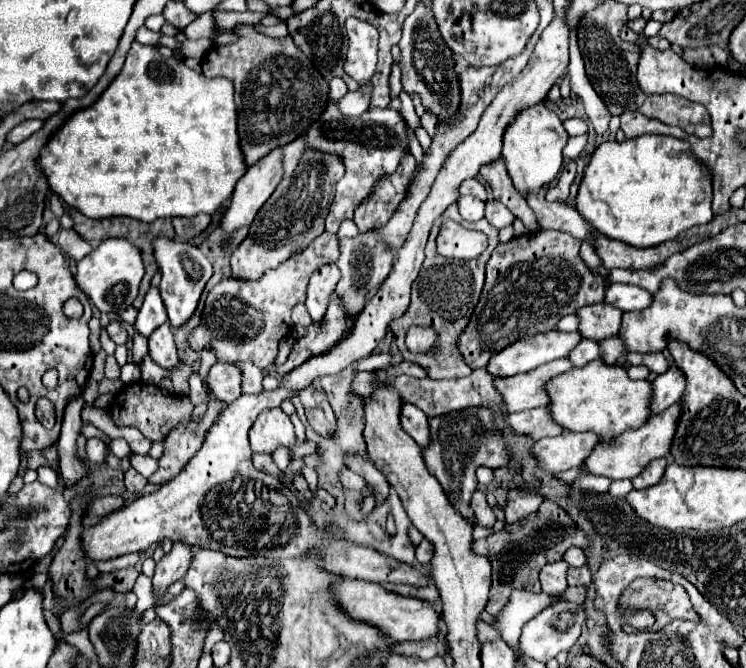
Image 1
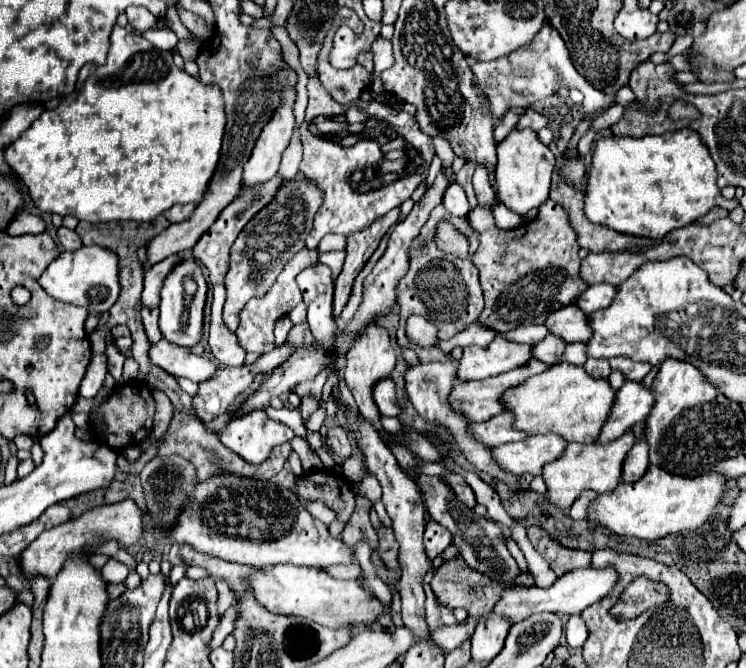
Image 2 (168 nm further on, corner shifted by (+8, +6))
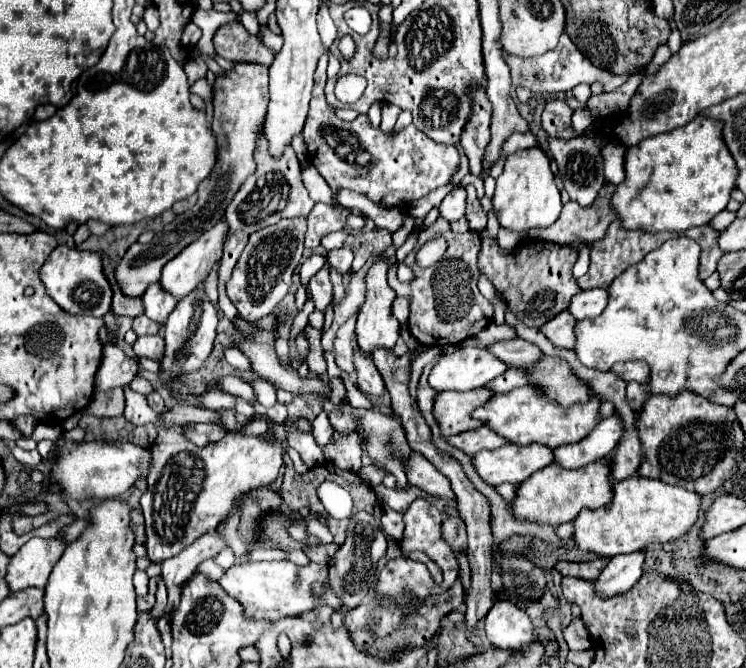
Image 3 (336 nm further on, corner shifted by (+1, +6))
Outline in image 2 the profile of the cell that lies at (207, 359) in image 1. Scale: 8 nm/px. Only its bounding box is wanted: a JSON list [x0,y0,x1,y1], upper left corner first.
[223,178,323,332]

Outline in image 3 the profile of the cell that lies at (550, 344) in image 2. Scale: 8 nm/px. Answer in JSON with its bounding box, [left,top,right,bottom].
[484,338,542,366]

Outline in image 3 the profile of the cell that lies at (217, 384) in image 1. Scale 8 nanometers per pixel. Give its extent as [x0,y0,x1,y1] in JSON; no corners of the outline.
[132,334,164,362]

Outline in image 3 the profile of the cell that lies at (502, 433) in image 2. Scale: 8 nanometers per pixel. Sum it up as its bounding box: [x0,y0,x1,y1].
[448,426,508,456]

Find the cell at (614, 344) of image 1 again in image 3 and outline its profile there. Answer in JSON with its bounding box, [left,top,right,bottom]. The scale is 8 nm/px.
[486,368,526,394]

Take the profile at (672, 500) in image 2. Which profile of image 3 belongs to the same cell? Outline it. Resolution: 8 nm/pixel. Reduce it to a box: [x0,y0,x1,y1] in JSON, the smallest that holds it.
[572,478,700,556]

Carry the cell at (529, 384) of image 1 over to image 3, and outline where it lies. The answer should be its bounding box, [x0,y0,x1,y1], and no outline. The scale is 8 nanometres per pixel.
[434,388,492,438]

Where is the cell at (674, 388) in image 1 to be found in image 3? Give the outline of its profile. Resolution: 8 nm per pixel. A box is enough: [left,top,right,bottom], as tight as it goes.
[554,416,622,470]

